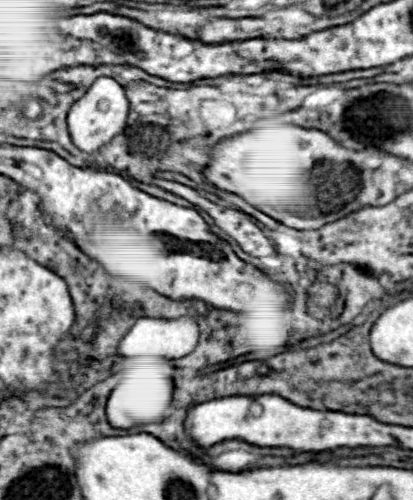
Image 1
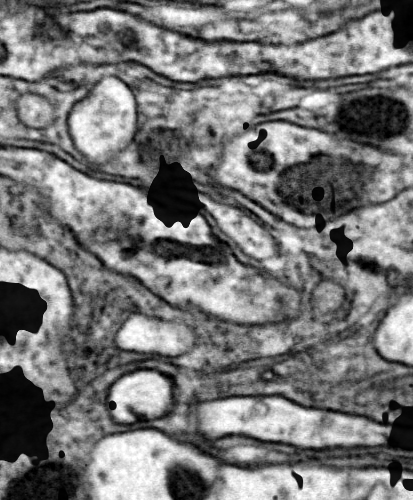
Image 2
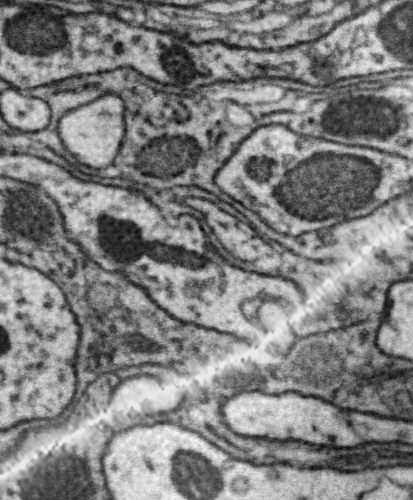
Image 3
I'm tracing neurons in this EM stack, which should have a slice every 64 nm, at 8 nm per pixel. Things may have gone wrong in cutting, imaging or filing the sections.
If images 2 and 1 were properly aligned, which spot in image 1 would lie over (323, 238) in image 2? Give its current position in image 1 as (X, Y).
(321, 240)

